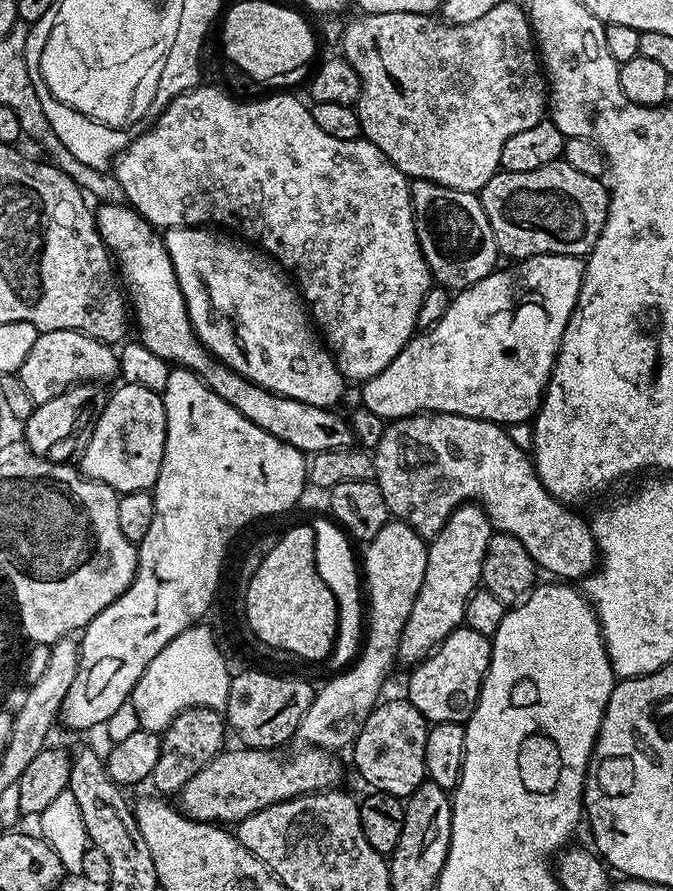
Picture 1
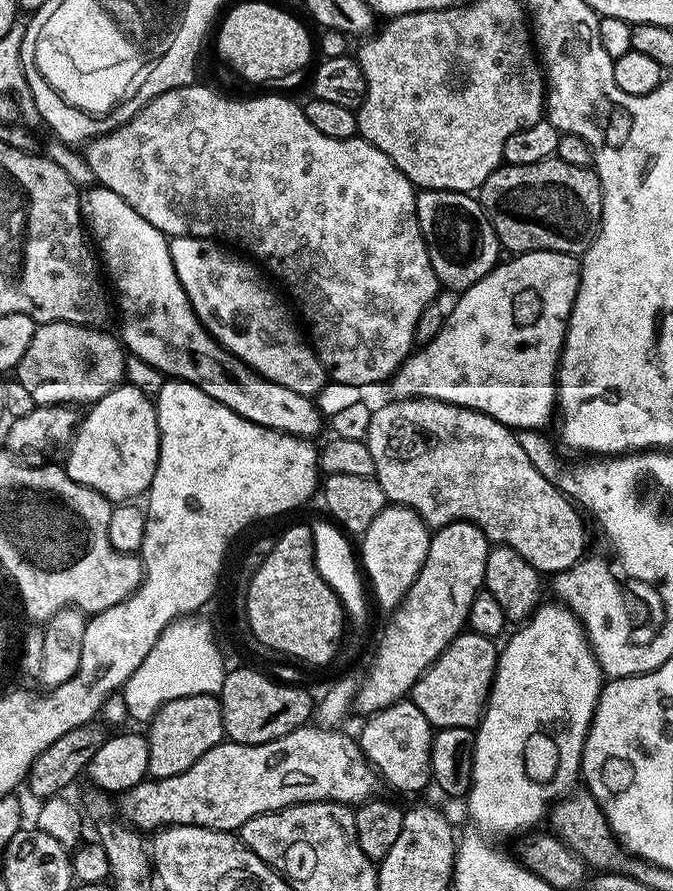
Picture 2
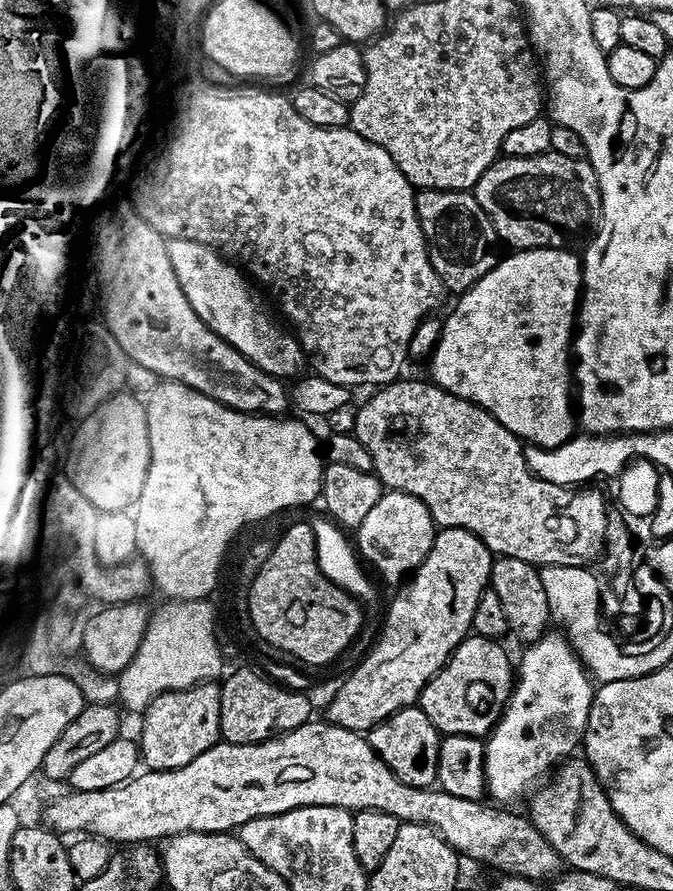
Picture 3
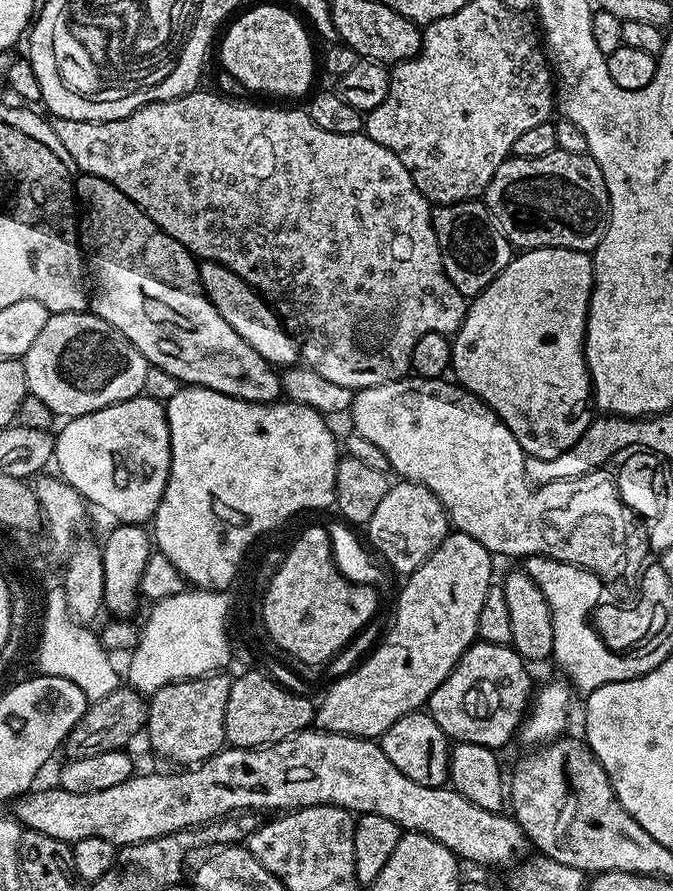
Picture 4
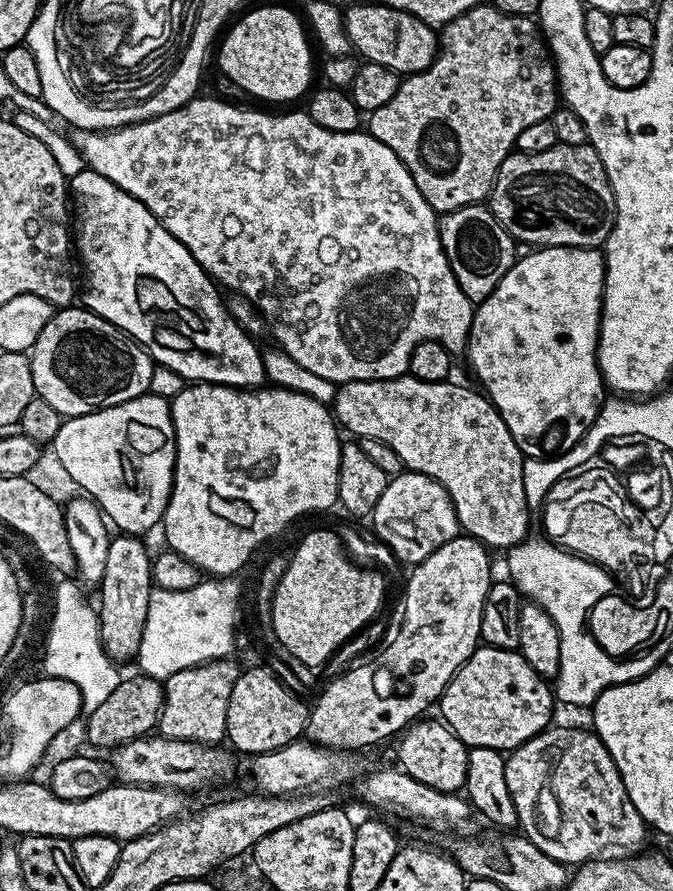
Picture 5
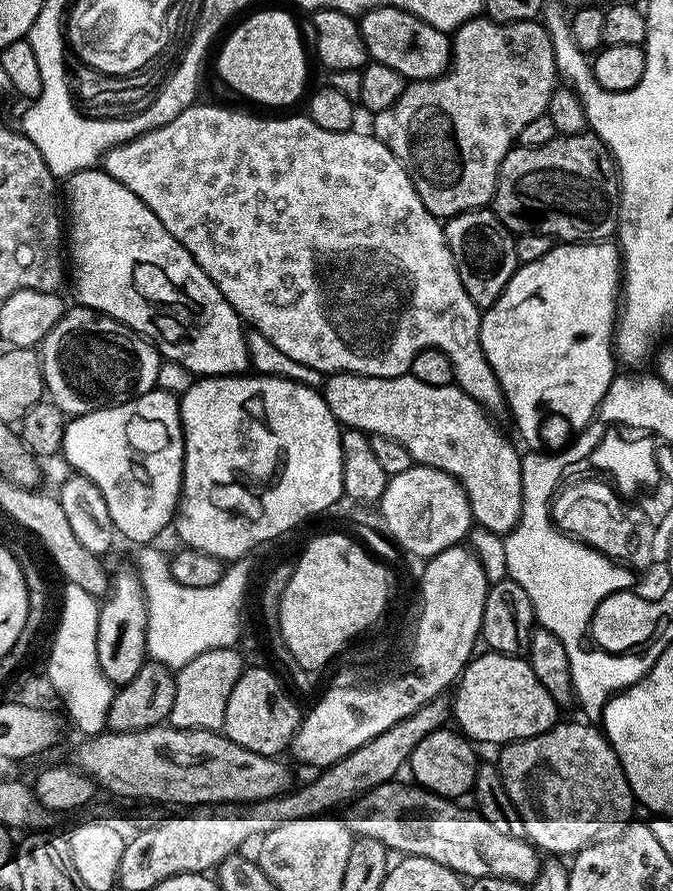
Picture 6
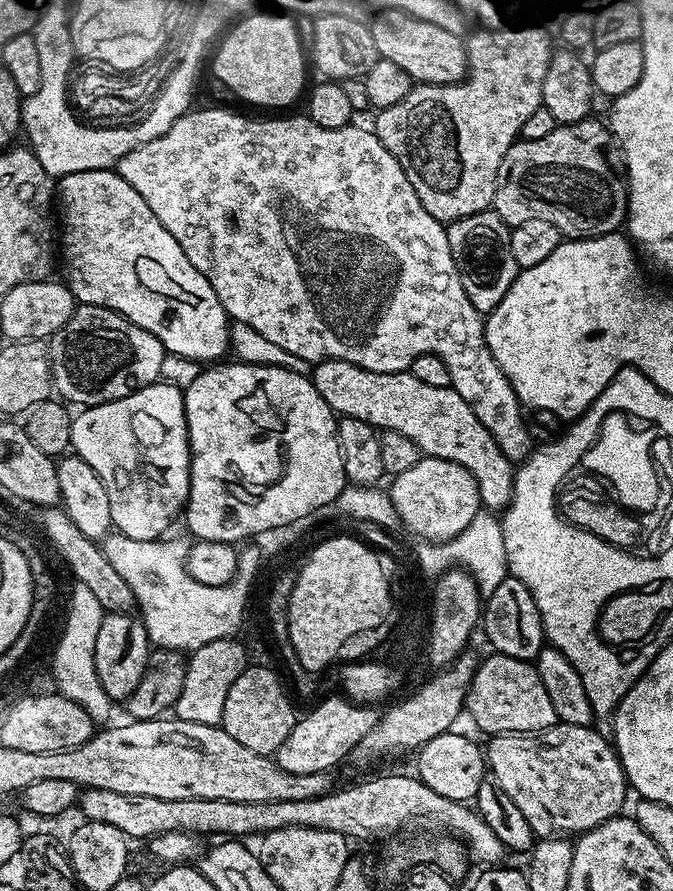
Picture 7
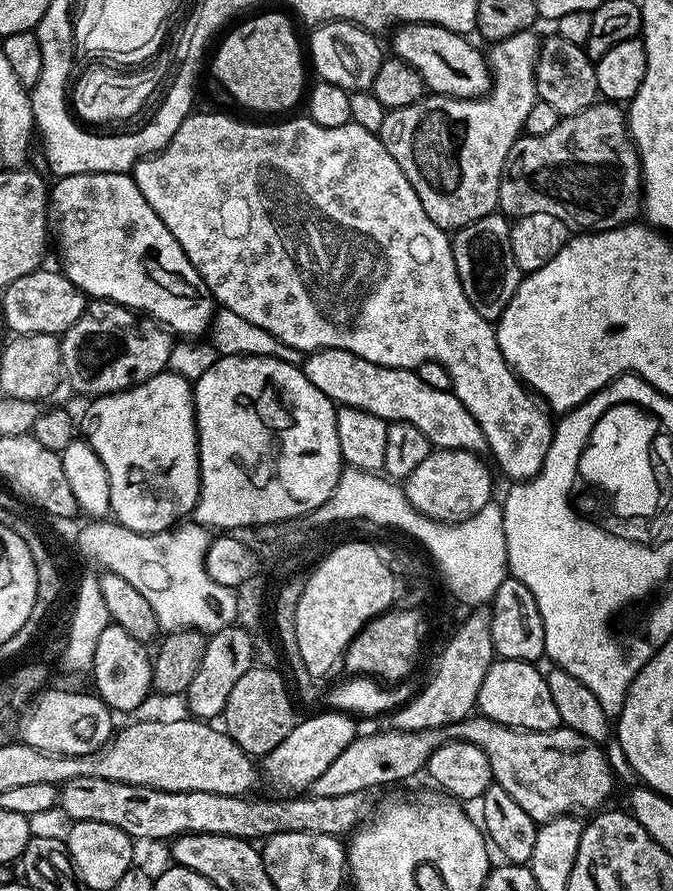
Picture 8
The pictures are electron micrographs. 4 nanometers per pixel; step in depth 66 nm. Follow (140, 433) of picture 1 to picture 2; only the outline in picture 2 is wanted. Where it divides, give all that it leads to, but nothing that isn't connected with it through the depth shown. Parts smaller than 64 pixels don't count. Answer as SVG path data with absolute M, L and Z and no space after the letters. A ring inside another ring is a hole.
M125 382L97 400L87 412L88 417L81 422L80 429L75 429L74 439L66 453L68 476L82 486L102 493L110 502L132 502L143 497L152 486L156 463L160 457L160 427L153 397L135 385Z

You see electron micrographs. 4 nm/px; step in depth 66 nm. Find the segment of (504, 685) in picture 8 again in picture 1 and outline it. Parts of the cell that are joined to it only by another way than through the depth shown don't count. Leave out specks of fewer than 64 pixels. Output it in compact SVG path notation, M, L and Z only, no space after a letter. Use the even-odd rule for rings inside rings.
M463 626L456 628L425 660L411 669L406 698L432 724L464 724L472 716L480 697L480 687L492 664L492 641Z

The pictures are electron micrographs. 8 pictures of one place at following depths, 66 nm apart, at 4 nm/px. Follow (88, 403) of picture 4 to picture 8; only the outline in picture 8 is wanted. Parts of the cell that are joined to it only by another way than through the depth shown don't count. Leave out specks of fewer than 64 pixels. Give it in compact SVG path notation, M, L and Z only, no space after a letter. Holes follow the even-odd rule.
M89 299L84 313L59 337L63 379L80 396L95 398L125 392L168 368L173 333L151 316L133 312L113 300Z

